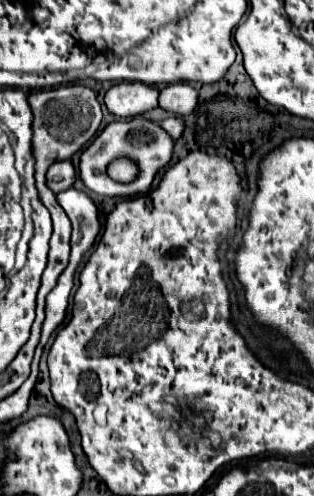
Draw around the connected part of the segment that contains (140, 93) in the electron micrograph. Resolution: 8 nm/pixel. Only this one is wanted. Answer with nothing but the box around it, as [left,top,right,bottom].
[105,82,159,118]

